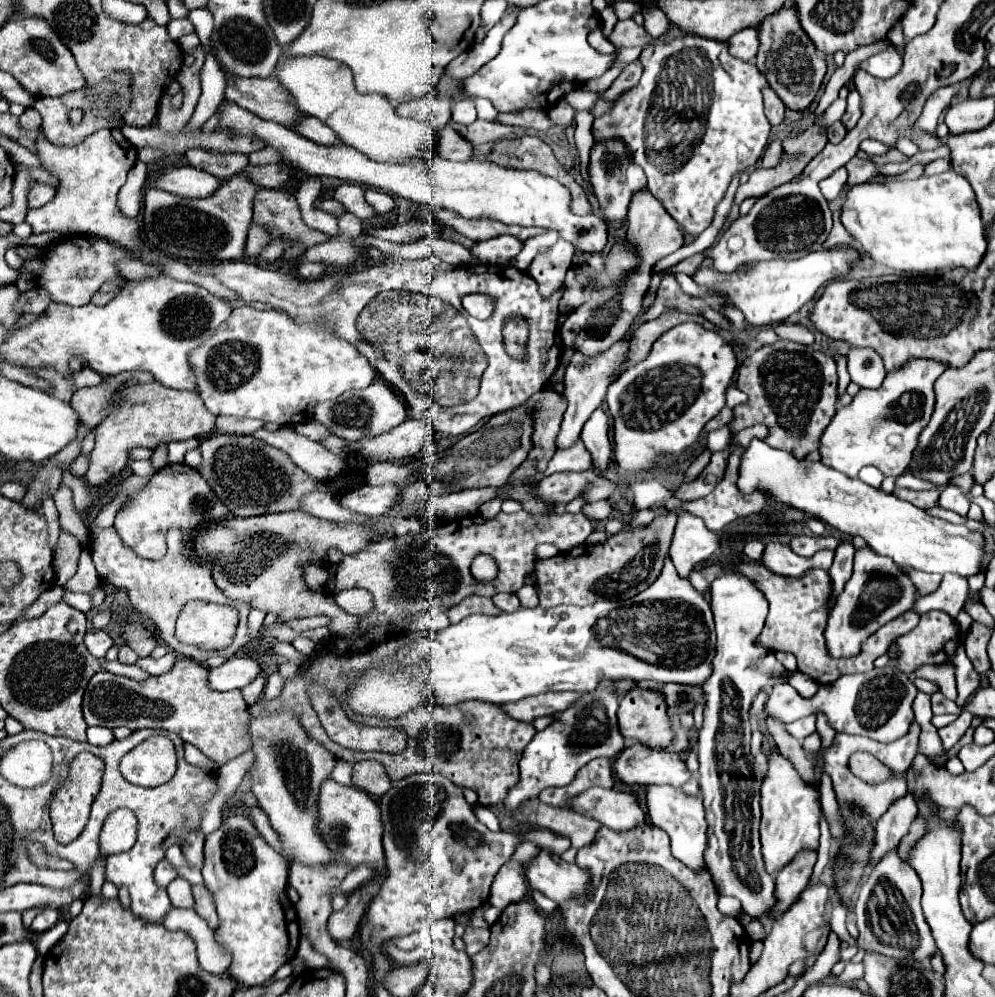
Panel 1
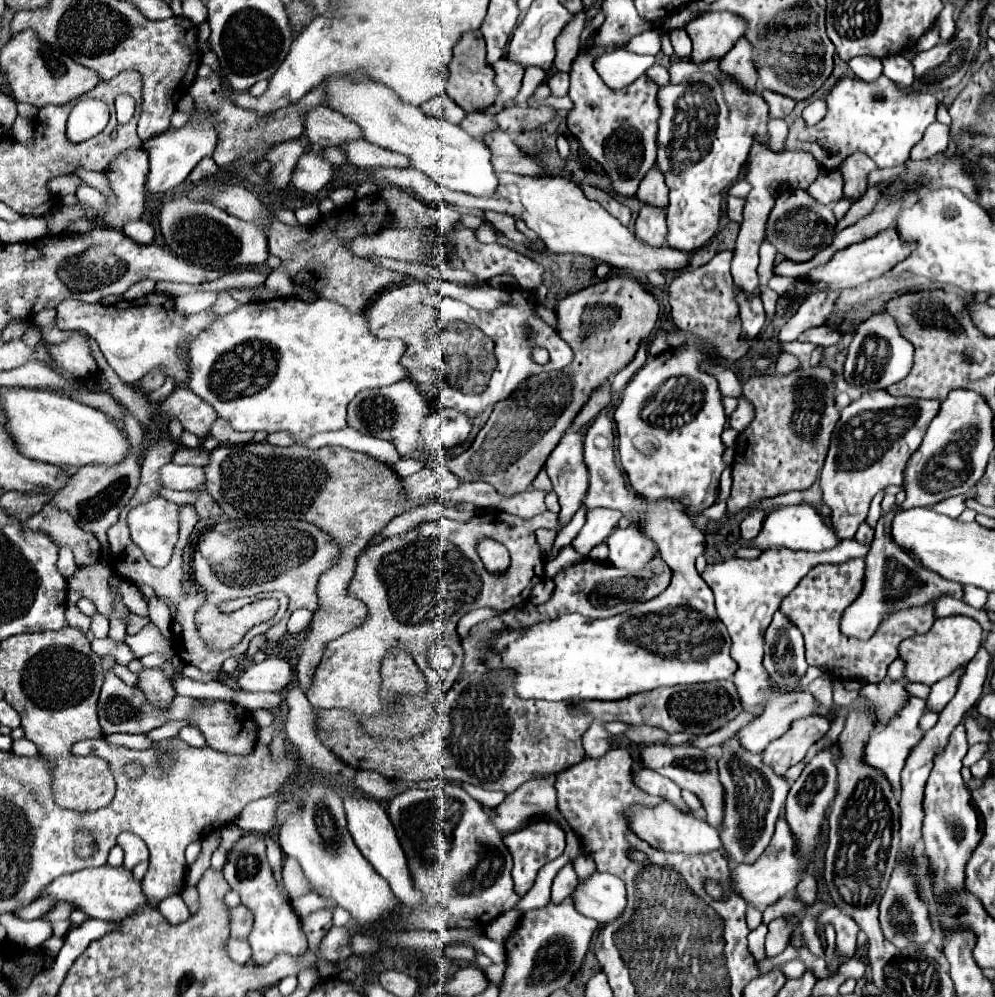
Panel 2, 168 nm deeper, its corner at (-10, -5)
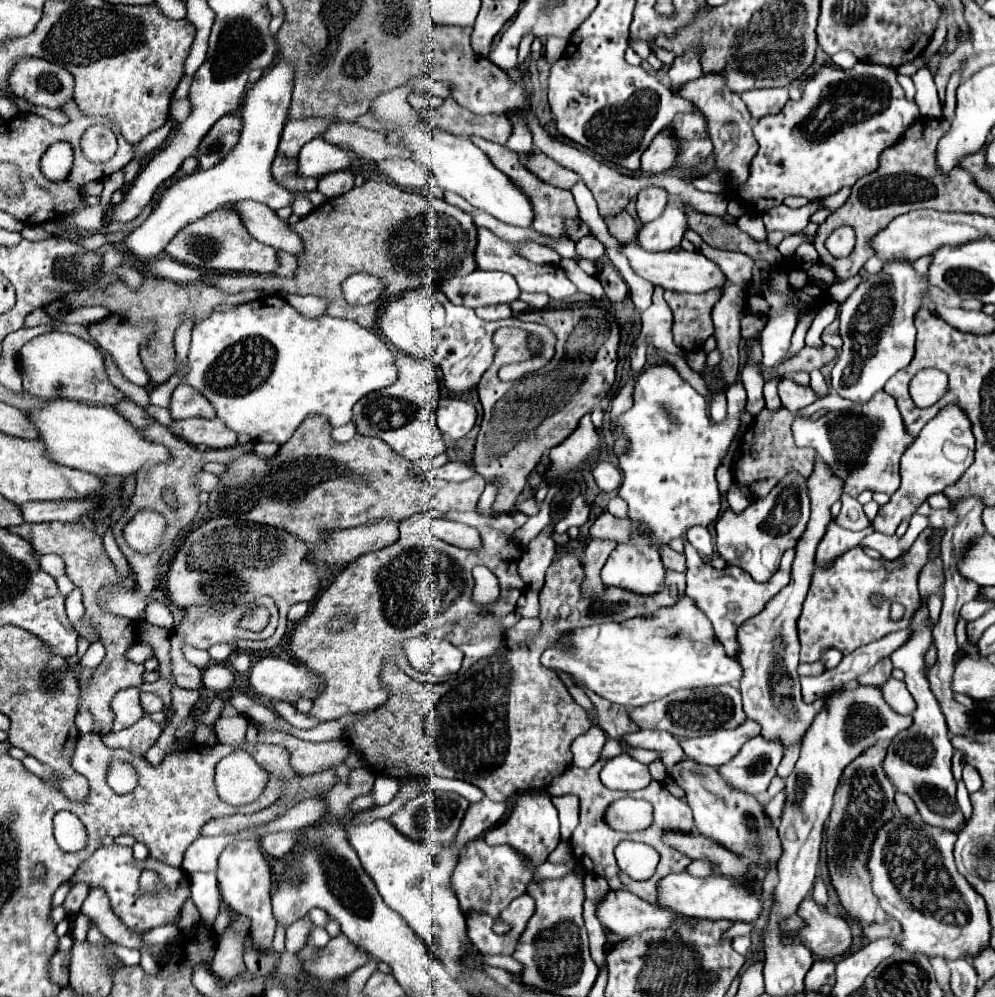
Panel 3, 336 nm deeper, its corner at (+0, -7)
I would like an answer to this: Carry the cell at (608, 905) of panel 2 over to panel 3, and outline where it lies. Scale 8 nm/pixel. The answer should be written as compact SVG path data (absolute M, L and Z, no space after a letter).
M609 890L597 904L597 910L595 910L595 916L599 918L599 922L603 924L605 928L605 936L609 940L609 944L617 942L617 940L623 940L627 936L633 936L633 934L641 934L645 930L651 930L651 928L659 928L659 930L665 930L673 924L673 920L681 922L683 916L681 914L675 914L675 912L669 912L669 910L663 910L663 908L657 908L657 906L651 906L647 904L645 900L637 898L635 894L631 892L625 892L625 890Z

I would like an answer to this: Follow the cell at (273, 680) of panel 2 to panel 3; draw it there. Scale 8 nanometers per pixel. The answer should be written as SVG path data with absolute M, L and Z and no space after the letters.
M269 656L261 658L249 672L249 684L257 694L295 704L299 698L315 698L319 682L309 670L293 662Z

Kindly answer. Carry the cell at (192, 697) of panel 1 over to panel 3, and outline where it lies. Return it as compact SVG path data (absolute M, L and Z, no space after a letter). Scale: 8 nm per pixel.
M123 688L121 692L117 692L111 700L111 710L115 712L115 722L113 722L115 732L133 726L143 714L143 708L139 704L139 690Z

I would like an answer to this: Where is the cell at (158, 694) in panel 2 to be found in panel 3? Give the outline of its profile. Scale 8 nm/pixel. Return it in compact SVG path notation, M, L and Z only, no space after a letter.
M145 712L143 718L135 726L125 728L121 732L109 732L103 736L103 742L107 746L121 746L121 748L131 750L137 756L143 756L145 750L159 738L161 730L163 730L161 724L153 722L149 718L149 712Z

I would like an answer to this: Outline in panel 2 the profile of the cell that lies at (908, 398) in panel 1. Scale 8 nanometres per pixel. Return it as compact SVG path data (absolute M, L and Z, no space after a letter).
M873 390L841 410L819 476L823 502L833 508L831 526L835 536L841 540L853 538L859 524L867 518L871 498L891 484L903 484L903 468L919 448L927 426L939 412L939 406L939 400L895 398L887 390Z

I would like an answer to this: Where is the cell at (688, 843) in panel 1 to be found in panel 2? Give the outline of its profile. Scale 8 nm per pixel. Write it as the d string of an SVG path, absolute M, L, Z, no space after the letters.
M641 766L641 768L635 768L635 770L631 772L631 778L633 778L633 784L635 784L637 788L641 788L643 792L653 794L653 796L663 796L663 798L667 798L671 804L675 804L677 808L685 808L685 802L683 802L683 798L681 798L679 786L675 786L669 778L657 774L655 770Z

